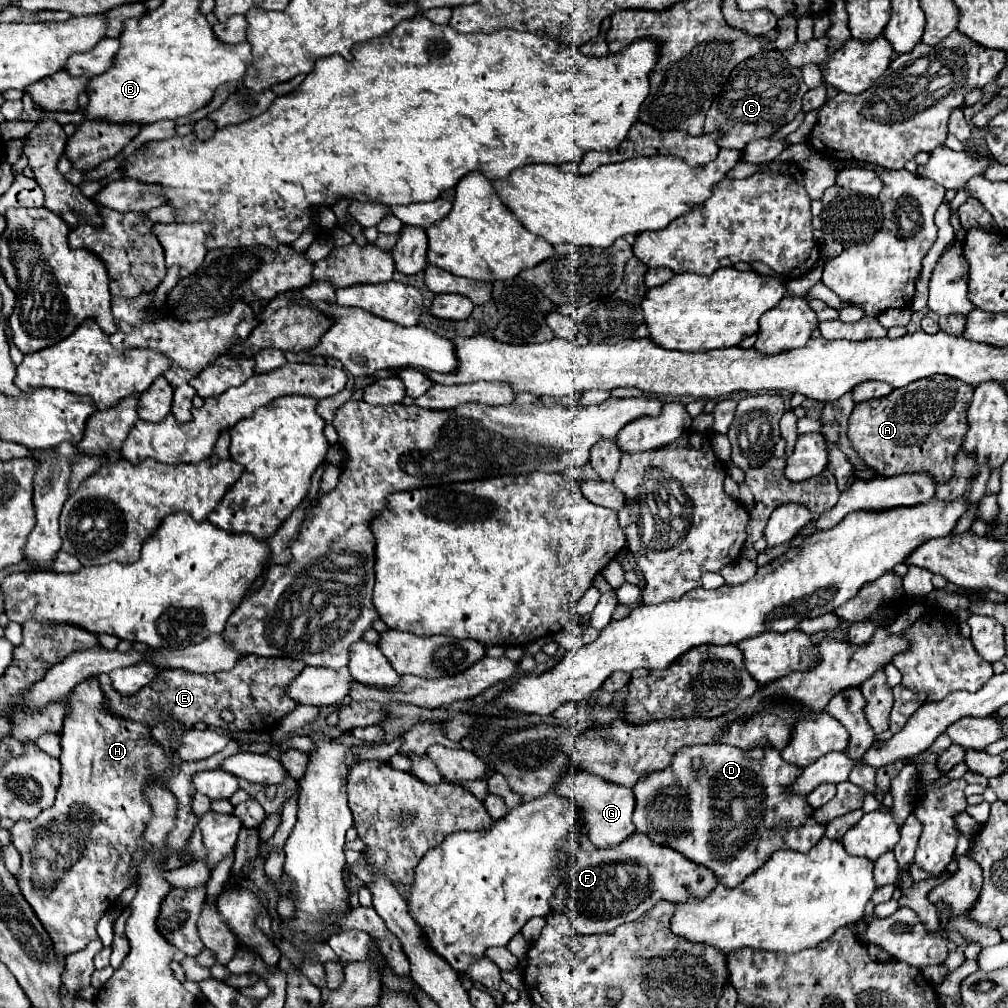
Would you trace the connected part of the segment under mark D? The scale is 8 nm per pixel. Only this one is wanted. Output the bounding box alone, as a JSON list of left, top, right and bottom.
[634,744,828,888]

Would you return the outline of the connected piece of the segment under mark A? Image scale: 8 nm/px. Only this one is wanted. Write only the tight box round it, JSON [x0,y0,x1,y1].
[848,374,974,482]

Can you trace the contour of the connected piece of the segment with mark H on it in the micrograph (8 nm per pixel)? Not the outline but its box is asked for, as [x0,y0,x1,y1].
[10,678,166,956]

